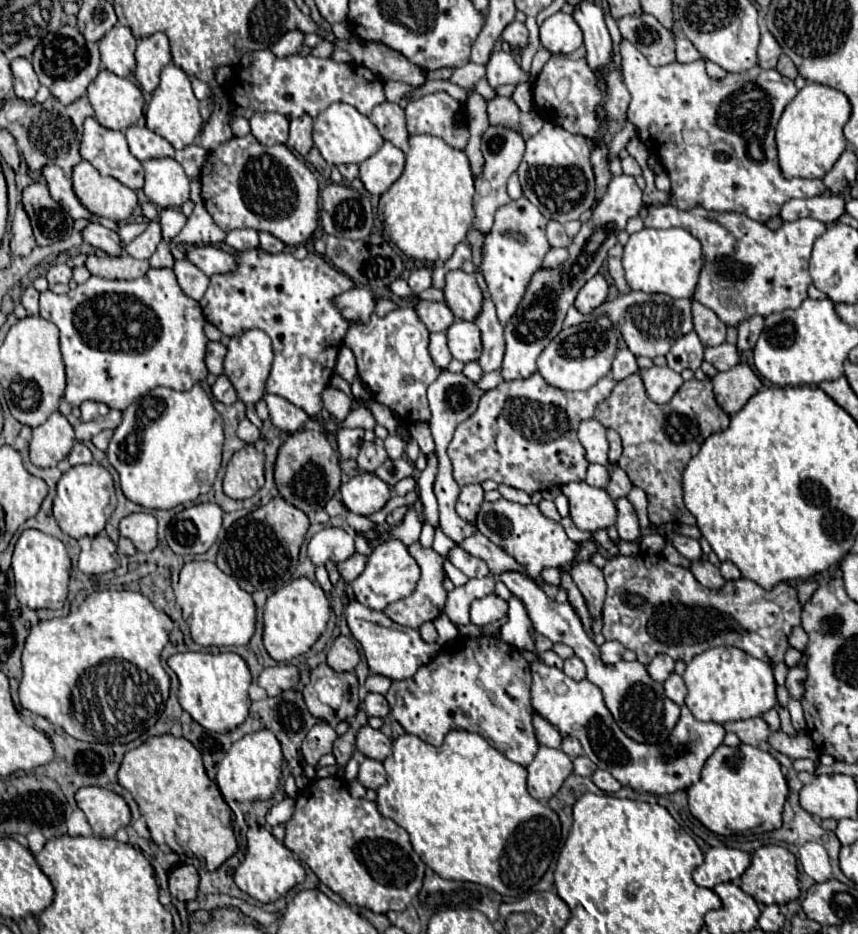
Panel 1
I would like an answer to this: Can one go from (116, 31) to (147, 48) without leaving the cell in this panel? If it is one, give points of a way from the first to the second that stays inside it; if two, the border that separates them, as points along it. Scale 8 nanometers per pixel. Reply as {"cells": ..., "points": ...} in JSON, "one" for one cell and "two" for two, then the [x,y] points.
{"cells":"two","points":[[133,78],[134,71],[136,70],[135,52],[138,44],[138,39]]}

